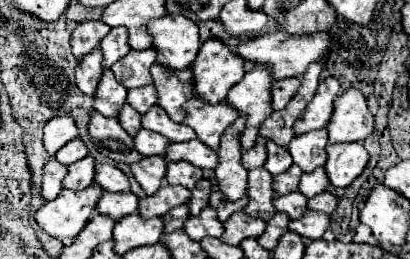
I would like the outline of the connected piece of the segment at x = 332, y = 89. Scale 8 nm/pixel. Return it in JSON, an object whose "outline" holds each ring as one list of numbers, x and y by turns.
{"outline":[[325,78,319,82,313,100,307,104,307,108,303,110,303,116,299,120,295,120,295,134,305,134,309,130,317,130,317,128,325,128,325,124,331,118,331,110,333,110,333,102,335,98,341,94,341,82,335,78]]}

